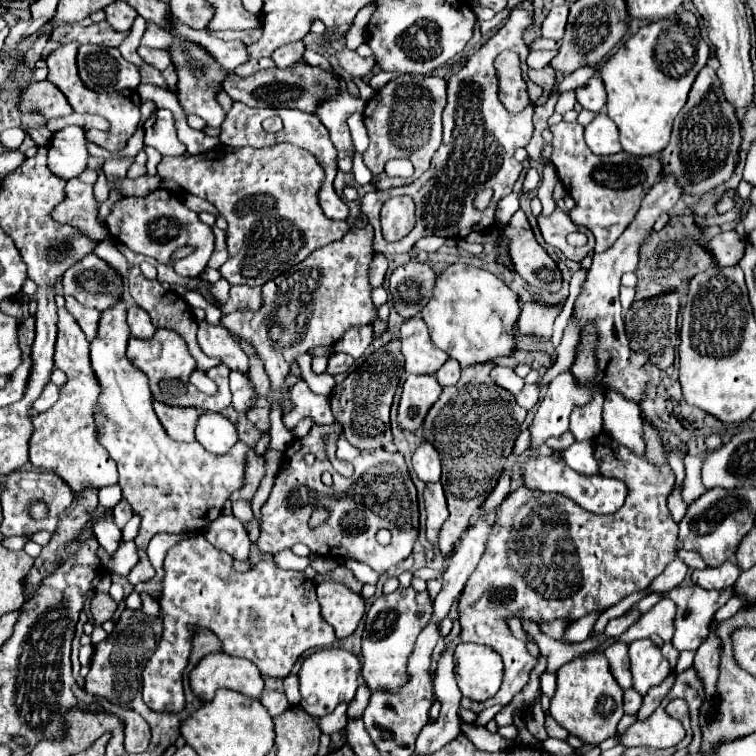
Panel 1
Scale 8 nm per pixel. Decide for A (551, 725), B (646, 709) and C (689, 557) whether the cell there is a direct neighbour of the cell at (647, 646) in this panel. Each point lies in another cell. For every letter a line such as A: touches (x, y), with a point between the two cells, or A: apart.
A: apart
B: touches (660, 683)
C: apart

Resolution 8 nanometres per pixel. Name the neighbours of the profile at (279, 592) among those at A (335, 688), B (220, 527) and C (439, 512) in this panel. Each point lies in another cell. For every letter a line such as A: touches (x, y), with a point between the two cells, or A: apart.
A: touches (323, 647)
B: touches (216, 547)
C: apart

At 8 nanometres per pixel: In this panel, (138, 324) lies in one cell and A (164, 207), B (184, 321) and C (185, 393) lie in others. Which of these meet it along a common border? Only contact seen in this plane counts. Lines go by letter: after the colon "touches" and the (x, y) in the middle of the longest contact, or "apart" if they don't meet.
A: apart
B: touches (146, 312)
C: touches (145, 338)

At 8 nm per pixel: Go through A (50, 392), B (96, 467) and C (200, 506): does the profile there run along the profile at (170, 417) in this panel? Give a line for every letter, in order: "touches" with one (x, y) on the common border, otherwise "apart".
A: apart
B: apart
C: touches (165, 430)

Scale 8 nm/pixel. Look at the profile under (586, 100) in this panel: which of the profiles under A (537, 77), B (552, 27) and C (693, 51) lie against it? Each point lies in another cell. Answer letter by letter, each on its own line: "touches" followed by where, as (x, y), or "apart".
A: apart
B: apart
C: touches (605, 90)

